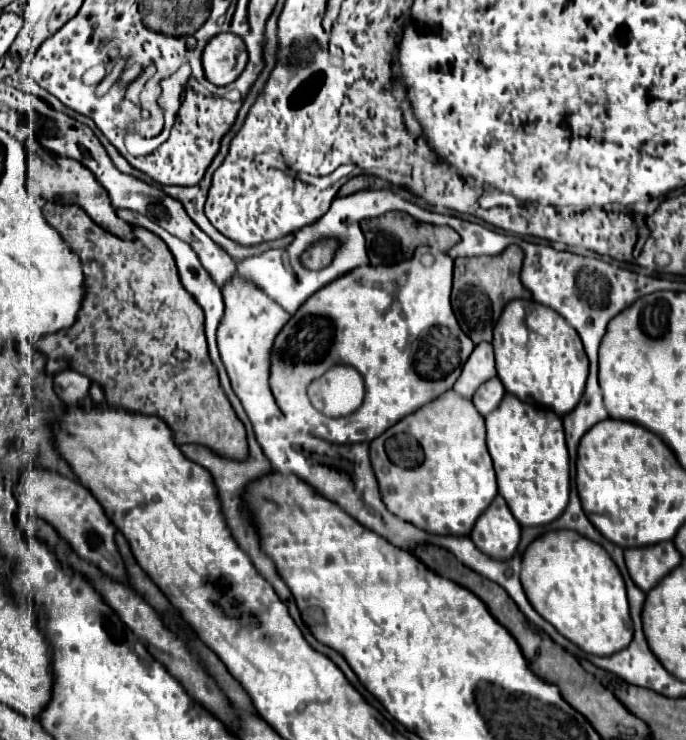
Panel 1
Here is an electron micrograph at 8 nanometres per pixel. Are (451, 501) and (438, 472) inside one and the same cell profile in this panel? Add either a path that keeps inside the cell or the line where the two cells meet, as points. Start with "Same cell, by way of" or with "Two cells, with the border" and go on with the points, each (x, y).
Same cell, by way of (453, 484)

